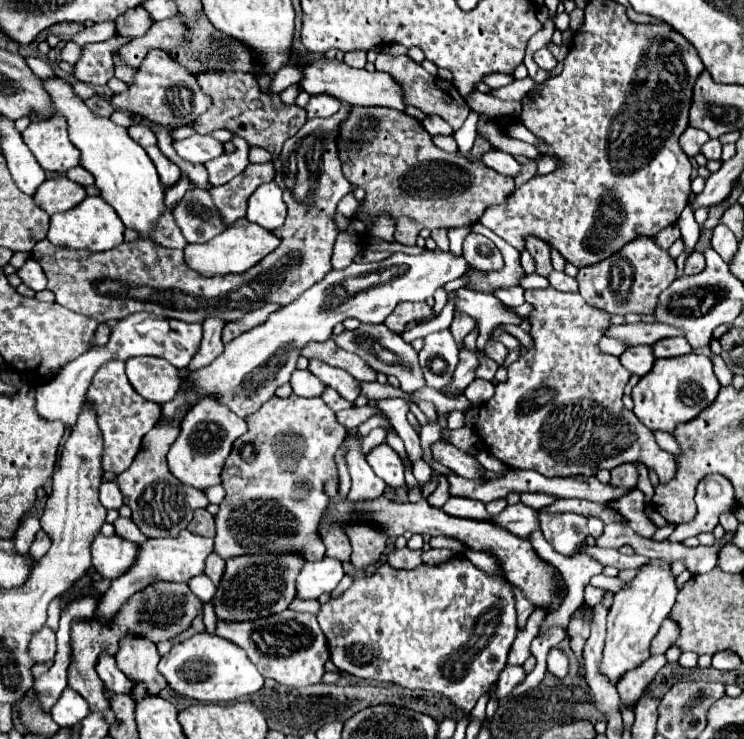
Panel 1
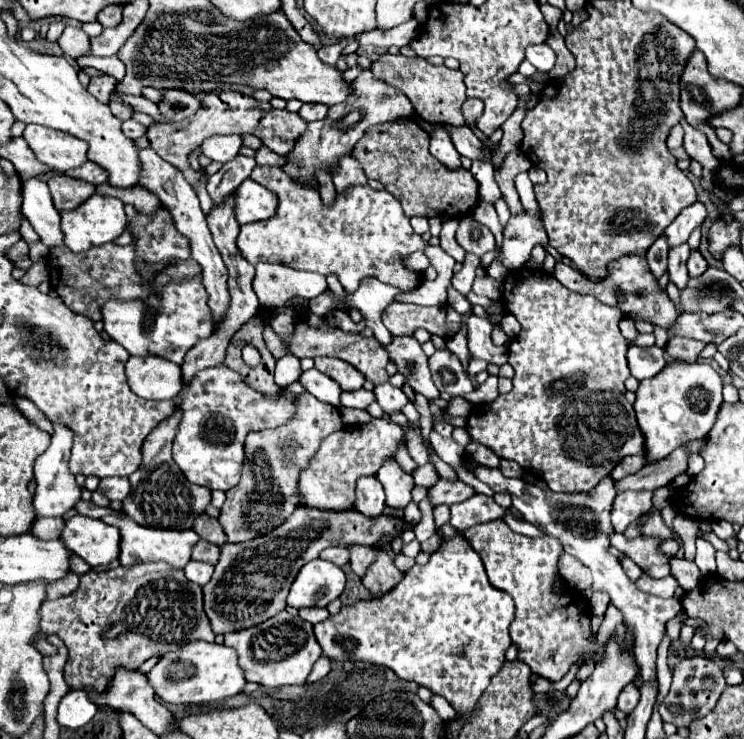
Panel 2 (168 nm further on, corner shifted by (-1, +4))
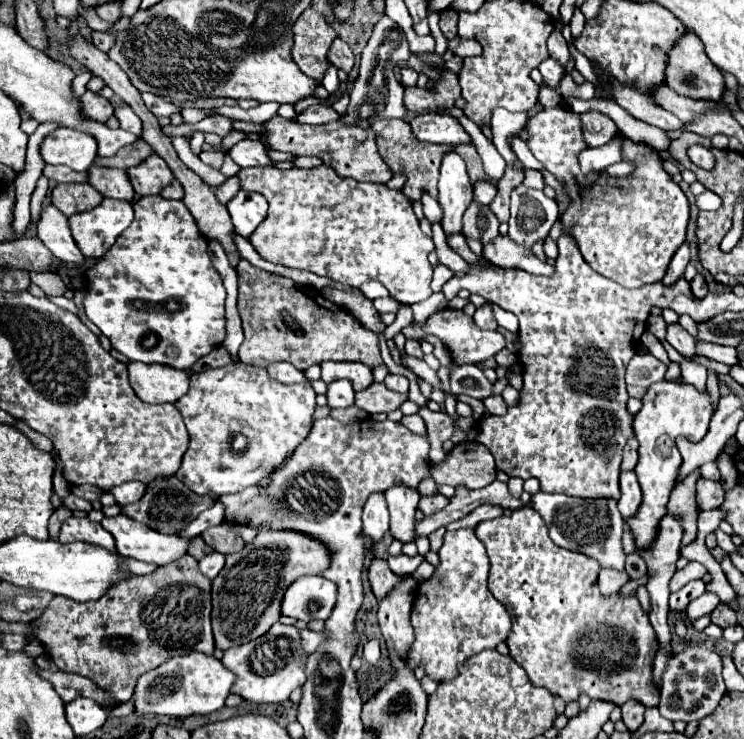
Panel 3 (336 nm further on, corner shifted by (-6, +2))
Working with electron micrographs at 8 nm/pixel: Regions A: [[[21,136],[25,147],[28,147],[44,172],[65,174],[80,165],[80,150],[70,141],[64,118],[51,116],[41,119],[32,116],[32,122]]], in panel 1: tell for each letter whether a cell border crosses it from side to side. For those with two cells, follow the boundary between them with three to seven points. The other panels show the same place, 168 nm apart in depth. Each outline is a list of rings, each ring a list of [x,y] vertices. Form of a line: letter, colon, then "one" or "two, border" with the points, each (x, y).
A: one

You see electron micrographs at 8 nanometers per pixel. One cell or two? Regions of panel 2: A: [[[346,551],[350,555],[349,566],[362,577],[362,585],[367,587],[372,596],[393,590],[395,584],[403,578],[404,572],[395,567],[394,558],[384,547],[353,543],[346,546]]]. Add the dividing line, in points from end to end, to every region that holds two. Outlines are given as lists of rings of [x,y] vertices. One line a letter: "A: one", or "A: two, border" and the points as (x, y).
A: two, border (375, 547), (373, 549), (375, 551), (374, 559), (366, 568), (362, 577)

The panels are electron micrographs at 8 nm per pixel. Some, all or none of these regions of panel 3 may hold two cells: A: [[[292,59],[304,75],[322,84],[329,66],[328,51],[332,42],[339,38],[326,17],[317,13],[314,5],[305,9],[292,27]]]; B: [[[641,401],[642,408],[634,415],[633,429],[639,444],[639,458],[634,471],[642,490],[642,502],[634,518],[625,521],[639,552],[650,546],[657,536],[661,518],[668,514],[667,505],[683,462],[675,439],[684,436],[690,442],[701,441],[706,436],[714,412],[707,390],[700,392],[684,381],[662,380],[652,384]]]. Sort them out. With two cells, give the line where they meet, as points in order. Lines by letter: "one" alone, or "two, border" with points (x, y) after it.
A: one
B: one

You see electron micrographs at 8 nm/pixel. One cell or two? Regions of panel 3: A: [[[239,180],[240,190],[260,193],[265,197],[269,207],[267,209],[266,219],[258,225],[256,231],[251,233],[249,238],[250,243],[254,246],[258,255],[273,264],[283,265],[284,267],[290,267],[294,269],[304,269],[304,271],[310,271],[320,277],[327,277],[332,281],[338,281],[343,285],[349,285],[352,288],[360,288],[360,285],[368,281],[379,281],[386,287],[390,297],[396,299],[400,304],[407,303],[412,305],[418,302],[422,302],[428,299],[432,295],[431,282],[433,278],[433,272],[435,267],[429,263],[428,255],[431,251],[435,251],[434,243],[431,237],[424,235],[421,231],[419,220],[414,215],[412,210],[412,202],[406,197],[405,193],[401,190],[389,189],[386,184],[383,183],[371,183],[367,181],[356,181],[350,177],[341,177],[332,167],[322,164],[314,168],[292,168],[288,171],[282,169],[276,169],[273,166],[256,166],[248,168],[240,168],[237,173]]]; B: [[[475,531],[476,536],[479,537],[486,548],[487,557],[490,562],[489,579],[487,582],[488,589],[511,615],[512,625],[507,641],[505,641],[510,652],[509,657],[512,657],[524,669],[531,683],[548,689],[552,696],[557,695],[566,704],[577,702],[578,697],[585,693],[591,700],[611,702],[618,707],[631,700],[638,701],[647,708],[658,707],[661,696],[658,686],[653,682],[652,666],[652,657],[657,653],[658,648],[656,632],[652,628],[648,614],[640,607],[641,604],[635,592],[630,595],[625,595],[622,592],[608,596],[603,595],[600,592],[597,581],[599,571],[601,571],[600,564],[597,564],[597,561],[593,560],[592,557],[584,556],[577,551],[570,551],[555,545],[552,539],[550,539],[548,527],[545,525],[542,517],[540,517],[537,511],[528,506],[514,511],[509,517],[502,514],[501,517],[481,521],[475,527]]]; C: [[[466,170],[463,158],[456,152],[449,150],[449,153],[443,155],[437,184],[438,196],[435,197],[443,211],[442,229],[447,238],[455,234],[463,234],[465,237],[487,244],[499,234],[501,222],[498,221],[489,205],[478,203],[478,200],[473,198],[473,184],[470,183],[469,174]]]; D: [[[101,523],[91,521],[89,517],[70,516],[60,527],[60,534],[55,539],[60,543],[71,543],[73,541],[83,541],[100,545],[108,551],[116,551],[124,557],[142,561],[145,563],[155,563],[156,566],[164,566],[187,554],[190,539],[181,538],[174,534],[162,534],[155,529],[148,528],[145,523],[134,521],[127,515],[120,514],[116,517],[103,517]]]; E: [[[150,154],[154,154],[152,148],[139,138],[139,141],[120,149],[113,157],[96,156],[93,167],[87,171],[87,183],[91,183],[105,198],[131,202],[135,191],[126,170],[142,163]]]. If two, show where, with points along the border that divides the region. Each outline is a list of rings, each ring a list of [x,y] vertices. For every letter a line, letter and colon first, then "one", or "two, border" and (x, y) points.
A: one
B: one
C: two, border (474, 199), (462, 215), (462, 233)
D: two, border (101, 523), (101, 526), (113, 538), (115, 550)
E: two, border (93, 166), (122, 168), (125, 170)

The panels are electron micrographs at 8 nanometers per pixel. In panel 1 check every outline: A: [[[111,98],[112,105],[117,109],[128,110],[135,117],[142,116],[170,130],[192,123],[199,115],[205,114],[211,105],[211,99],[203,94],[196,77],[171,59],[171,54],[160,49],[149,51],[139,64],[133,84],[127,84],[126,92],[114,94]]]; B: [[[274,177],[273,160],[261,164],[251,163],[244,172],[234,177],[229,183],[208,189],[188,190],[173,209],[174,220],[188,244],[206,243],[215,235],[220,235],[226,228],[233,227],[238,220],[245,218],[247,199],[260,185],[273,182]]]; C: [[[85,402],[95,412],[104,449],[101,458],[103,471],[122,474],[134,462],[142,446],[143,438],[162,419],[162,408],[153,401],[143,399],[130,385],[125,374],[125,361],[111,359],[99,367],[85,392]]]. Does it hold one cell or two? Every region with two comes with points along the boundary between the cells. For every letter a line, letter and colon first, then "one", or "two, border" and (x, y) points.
A: one
B: two, border (208, 189), (219, 218), (227, 227)
C: one

